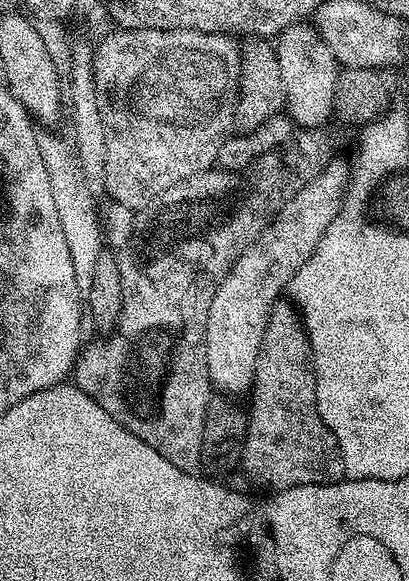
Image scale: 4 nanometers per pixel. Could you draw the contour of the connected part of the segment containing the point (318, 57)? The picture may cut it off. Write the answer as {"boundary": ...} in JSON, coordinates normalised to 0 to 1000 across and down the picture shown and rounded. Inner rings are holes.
{"boundary":[[[733,34],[714,38],[711,43],[672,67],[672,84],[682,96],[682,126],[692,131],[692,151],[697,153],[697,182],[704,201],[714,203],[729,219],[770,220],[760,217],[785,217],[819,196],[824,181],[824,131],[829,126],[829,108],[809,83],[785,65],[775,46],[753,36]]]}

